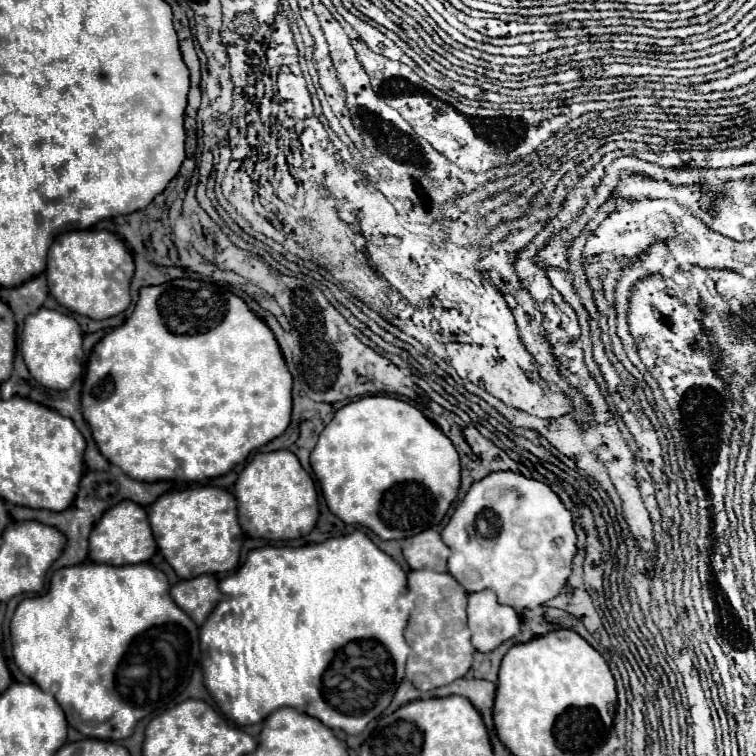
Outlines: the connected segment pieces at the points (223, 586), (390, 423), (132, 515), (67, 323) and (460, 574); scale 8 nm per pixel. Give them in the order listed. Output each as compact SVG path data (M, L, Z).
M356 531L352 535L344 535L344 537L334 537L328 539L324 543L314 543L314 545L304 545L304 547L260 547L248 553L246 563L236 569L230 577L220 581L220 593L222 593L222 601L216 605L216 609L212 611L212 615L206 619L206 623L202 625L200 631L200 665L204 671L204 685L208 689L208 693L212 695L212 699L217 706L217 709L226 715L226 719L230 719L232 723L236 723L238 727L244 725L252 725L252 723L260 723L264 721L272 711L280 709L280 707L294 707L310 717L320 719L326 727L340 727L342 731L346 731L348 735L358 735L364 731L366 723L364 719L354 717L354 713L340 713L334 707L330 707L324 697L322 697L322 675L326 671L326 667L330 665L334 653L344 647L350 641L362 641L362 639L374 639L380 641L390 657L394 659L394 669L396 669L396 677L404 677L404 665L410 653L410 647L404 641L404 627L406 627L406 617L400 613L400 597L406 589L406 573L402 571L402 567L384 551L380 551L362 531Z
M386 395L362 397L338 409L320 433L310 465L328 509L344 523L358 523L380 539L406 539L436 527L460 489L460 459L452 441L416 407Z
M122 501L112 509L108 509L90 533L90 559L94 563L106 563L106 565L146 563L154 553L156 553L156 543L148 525L146 511L144 507L132 501Z
M40 309L34 315L26 317L24 335L22 335L22 357L30 375L48 389L66 391L82 373L82 329L74 317L64 315L52 309Z
M490 473L472 485L442 531L450 549L448 573L468 591L492 589L502 605L532 609L556 597L576 555L572 515L544 483L518 473Z

